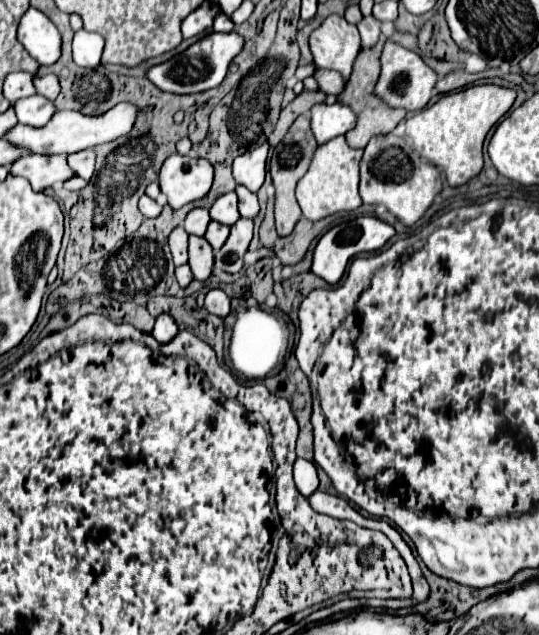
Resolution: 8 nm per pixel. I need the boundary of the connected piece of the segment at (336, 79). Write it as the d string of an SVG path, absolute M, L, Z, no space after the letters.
M306 65L306 67L298 67L296 71L296 79L302 81L304 77L314 77L318 81L320 91L330 93L330 95L340 95L346 87L346 79L338 73L338 71L330 71L330 69L316 69L314 65Z

